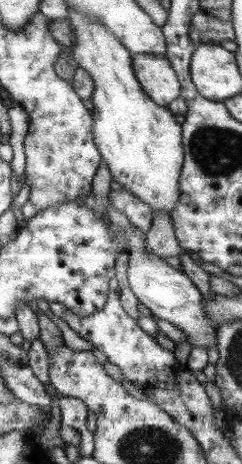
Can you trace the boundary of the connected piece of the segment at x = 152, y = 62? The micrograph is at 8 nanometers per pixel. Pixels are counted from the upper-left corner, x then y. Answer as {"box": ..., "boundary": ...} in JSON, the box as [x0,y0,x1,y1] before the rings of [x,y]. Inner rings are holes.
{"box":[134,54,182,105],"boundary":[[[140,54],[134,56],[135,74],[139,78],[139,84],[147,92],[148,97],[156,102],[156,105],[168,105],[182,96],[182,86],[179,76],[174,72],[174,66],[165,56],[155,54]]]}

